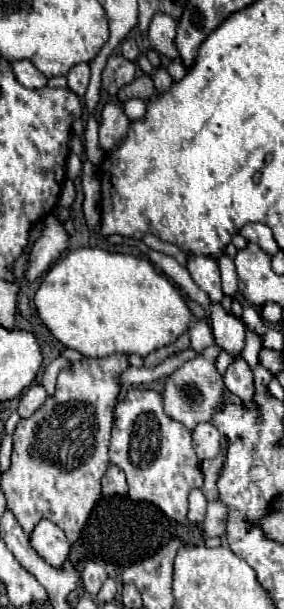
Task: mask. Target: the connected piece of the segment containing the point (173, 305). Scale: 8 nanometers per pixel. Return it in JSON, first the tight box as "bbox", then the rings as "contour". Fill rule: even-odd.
{"bbox":[34,247,192,357],"contour":[[[90,247],[72,251],[62,261],[58,261],[38,287],[34,303],[50,333],[66,347],[80,351],[84,357],[108,357],[116,353],[136,353],[146,357],[152,351],[176,343],[192,323],[192,311],[184,293],[172,285],[166,275],[158,273],[150,261]]]}

